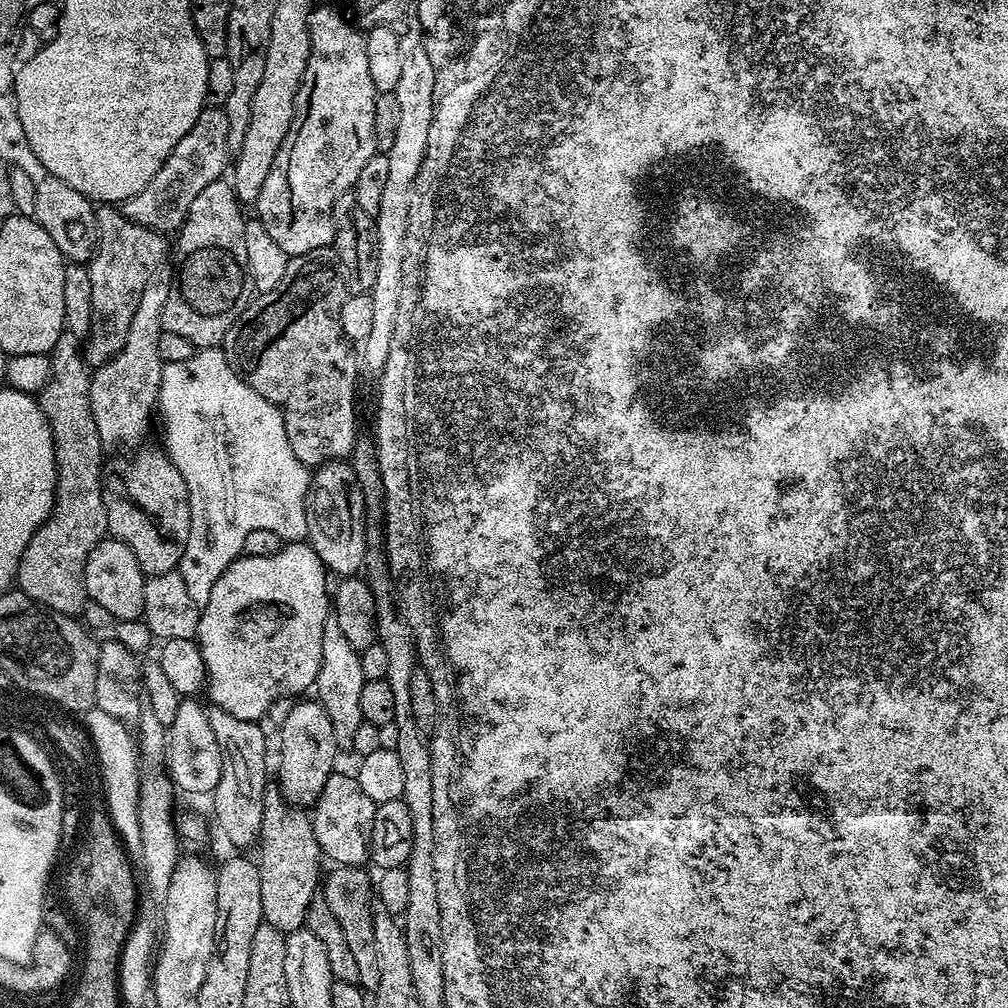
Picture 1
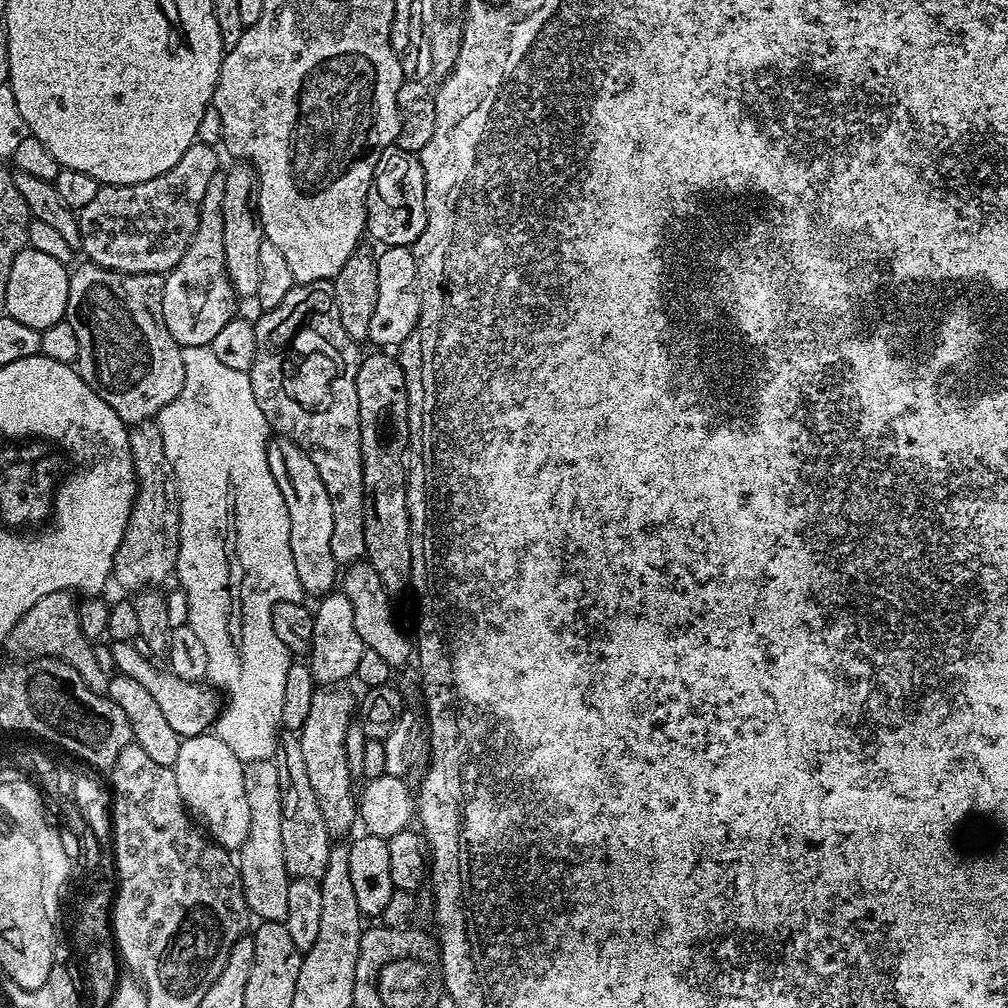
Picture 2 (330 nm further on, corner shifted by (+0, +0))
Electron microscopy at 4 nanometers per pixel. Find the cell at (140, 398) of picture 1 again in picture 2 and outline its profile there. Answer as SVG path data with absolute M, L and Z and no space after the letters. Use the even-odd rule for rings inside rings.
M154 422L137 424L129 431L132 469L136 471L136 498L132 501L130 518L122 542L112 560L111 579L128 594L160 586L176 571L180 545L180 496L176 493L176 479L162 446L160 428Z

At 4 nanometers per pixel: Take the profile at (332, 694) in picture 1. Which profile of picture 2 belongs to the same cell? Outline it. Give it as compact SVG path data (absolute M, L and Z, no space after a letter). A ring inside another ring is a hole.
M277 435L269 439L268 465L270 474L274 474L274 482L278 482L282 502L286 502L286 510L290 514L290 554L294 554L294 570L298 570L298 582L302 582L309 597L323 598L338 584L338 565L334 554L330 554L330 533L334 530L334 510L330 507L330 494L326 494L326 486L322 486L322 478L318 478L314 462L310 462L310 458L295 441L287 440L285 436Z

